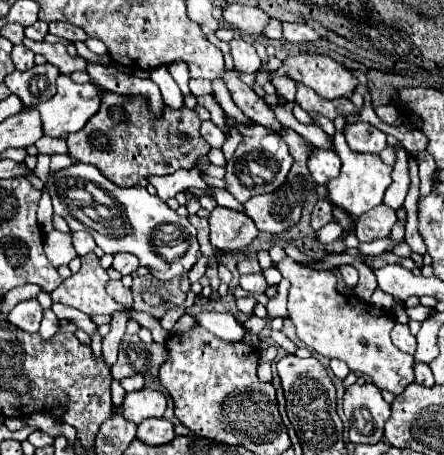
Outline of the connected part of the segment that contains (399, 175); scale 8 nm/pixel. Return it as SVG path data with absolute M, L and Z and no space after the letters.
M392 146L396 153L396 163L394 163L394 171L392 171L392 185L386 189L384 195L384 205L388 205L390 209L400 209L404 203L404 197L408 193L408 185L410 185L410 177L408 177L408 151L402 146Z

